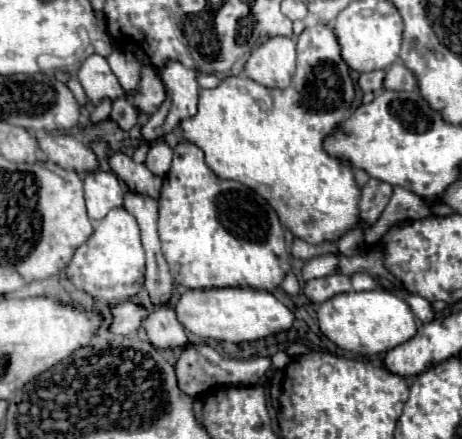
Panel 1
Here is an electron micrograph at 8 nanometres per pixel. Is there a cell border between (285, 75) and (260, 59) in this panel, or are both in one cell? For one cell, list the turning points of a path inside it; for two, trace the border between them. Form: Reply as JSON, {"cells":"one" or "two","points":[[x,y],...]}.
{"cells":"one","points":[[273,66]]}

